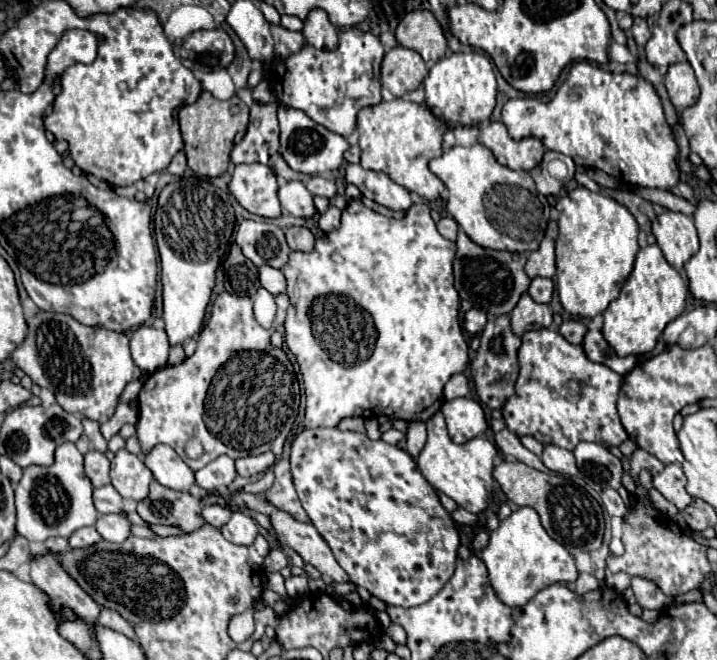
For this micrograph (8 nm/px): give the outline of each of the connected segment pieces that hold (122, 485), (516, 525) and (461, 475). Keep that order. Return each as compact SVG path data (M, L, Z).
M121 449L111 461L109 479L123 499L141 501L149 493L153 473L137 455L129 453L127 449Z
M519 507L503 519L491 533L489 543L481 549L479 557L487 567L489 581L497 597L511 607L525 605L535 593L553 583L569 583L579 577L573 555L547 535L537 511L531 507Z
M435 413L427 421L427 443L417 459L417 467L423 473L423 477L439 491L449 495L459 507L481 513L487 509L491 493L493 493L493 459L497 455L497 447L487 437L475 437L465 445L455 445L445 427L445 419L441 413Z

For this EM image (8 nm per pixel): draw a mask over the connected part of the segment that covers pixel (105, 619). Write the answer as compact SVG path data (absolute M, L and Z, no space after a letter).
M101 607L101 615L99 615L97 621L99 621L101 625L105 625L105 627L111 627L111 629L115 629L115 631L131 637L131 639L137 637L135 631L133 631L133 627L131 627L123 617L119 617L119 613L115 613L115 609L103 609L103 607Z

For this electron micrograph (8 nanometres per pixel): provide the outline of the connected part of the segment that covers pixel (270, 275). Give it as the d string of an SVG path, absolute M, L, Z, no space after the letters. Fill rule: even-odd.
M269 265L259 269L259 279L261 279L261 285L273 295L285 293L285 289L287 289L287 281L285 281L283 273L279 269L271 269Z

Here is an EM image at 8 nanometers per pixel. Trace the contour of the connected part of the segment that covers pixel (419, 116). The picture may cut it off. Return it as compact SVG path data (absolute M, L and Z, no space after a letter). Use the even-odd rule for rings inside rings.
M405 99L381 101L373 107L363 107L357 115L361 167L387 173L407 191L417 193L427 201L435 201L445 189L443 181L427 167L429 159L441 155L443 123L425 107Z

